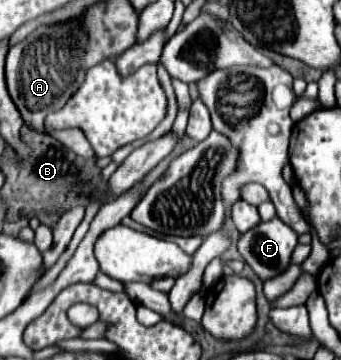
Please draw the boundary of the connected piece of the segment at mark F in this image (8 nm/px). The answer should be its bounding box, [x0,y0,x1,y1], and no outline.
[238,216,298,280]

